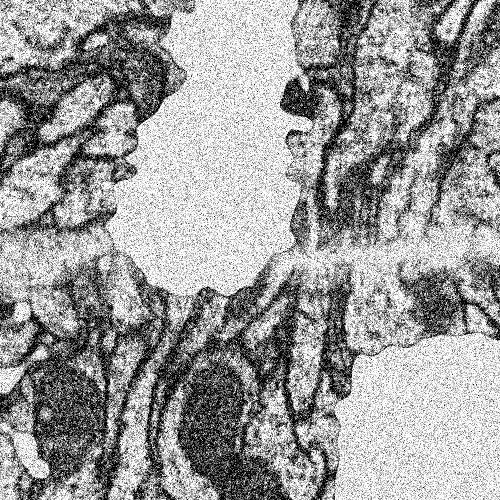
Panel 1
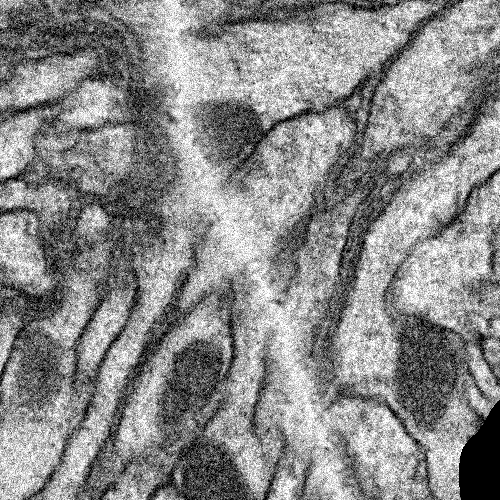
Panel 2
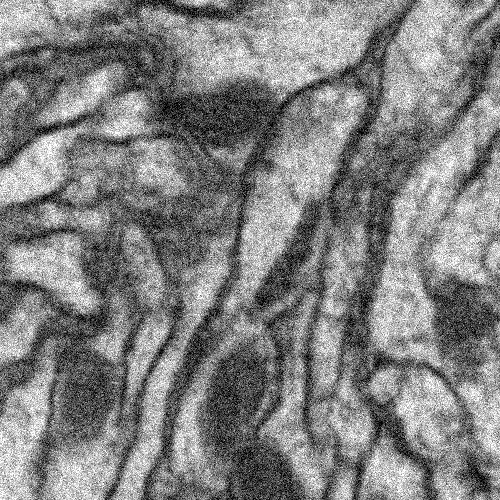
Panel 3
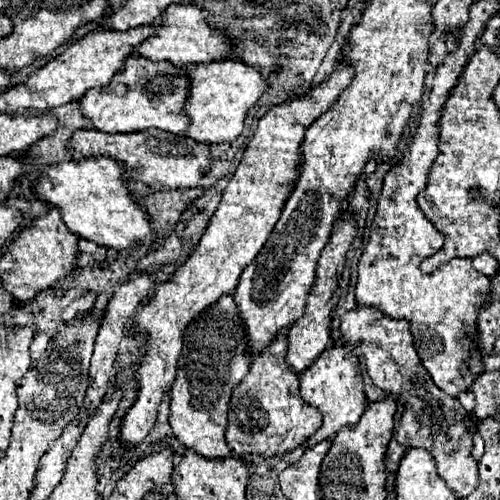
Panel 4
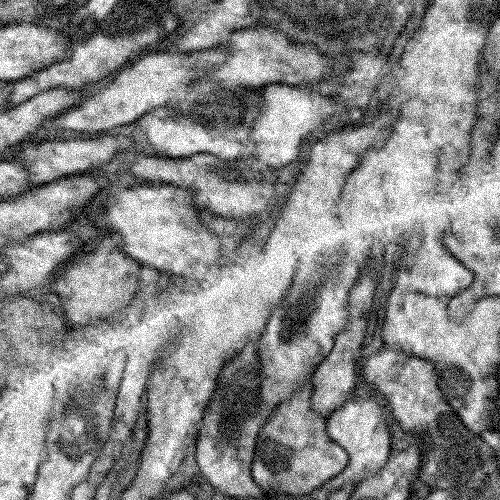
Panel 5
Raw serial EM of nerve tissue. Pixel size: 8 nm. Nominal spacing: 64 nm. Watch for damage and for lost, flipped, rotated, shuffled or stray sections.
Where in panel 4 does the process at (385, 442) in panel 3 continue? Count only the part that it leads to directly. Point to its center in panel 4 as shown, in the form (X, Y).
(351, 477)

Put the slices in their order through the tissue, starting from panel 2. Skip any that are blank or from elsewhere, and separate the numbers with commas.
2, 3, 1, 4, 5

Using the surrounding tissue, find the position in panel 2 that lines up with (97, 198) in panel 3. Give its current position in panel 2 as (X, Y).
(67, 182)

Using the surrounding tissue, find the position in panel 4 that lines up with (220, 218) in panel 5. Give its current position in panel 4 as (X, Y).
(168, 193)

